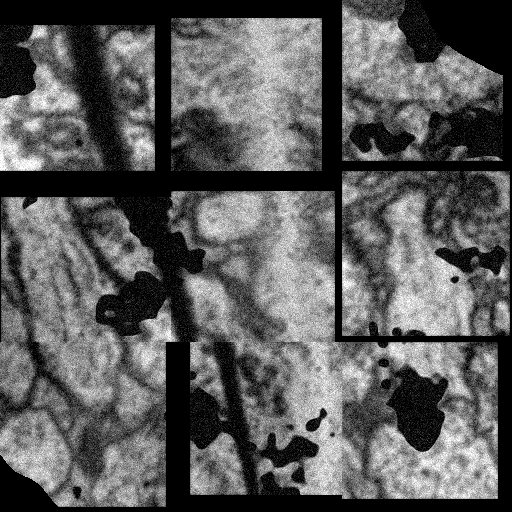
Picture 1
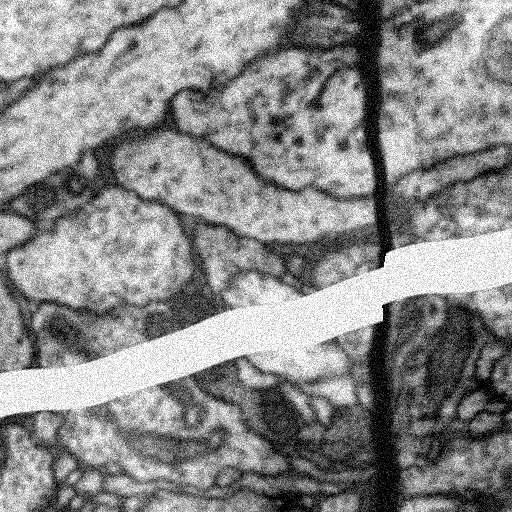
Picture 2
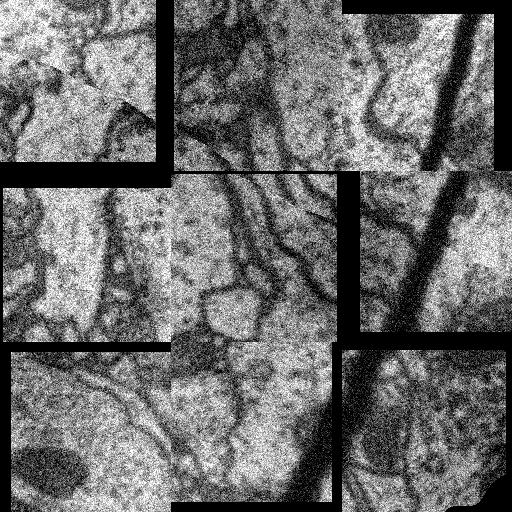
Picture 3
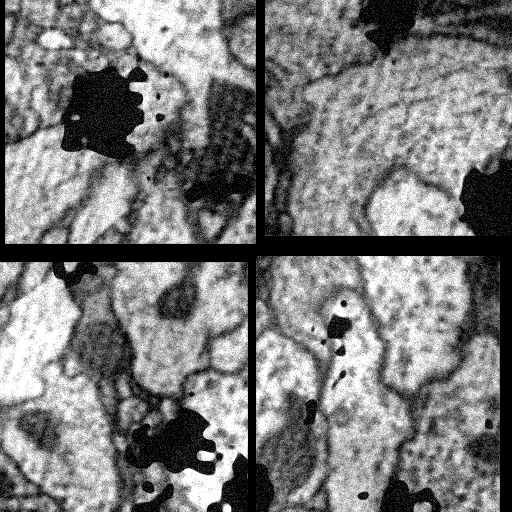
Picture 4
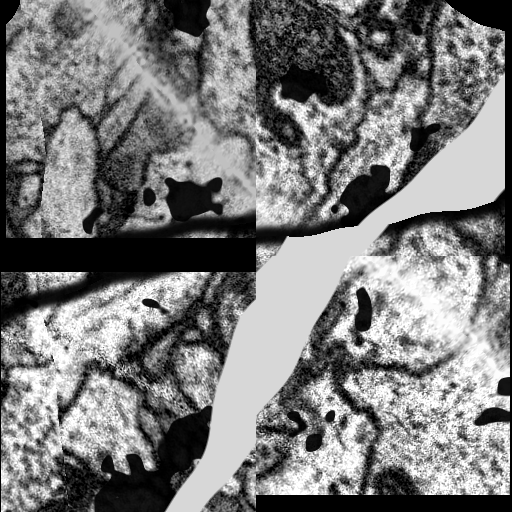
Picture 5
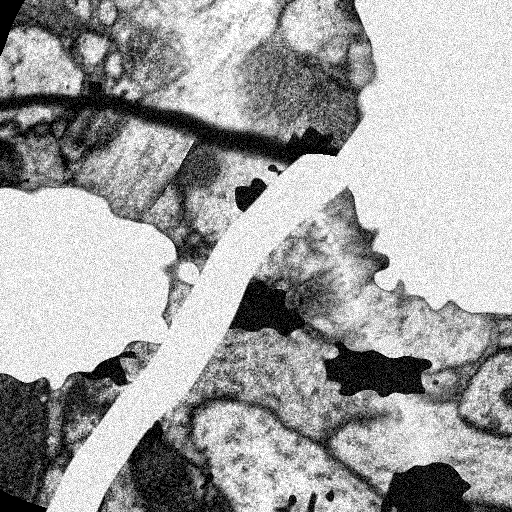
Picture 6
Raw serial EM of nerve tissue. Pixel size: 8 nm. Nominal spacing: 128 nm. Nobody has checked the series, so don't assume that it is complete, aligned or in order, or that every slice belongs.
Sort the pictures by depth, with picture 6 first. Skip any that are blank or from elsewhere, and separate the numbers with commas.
6, 4, 5, 3, 1, 2

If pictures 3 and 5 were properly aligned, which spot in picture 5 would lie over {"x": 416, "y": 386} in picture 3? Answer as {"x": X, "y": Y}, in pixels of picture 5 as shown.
{"x": 434, "y": 91}

